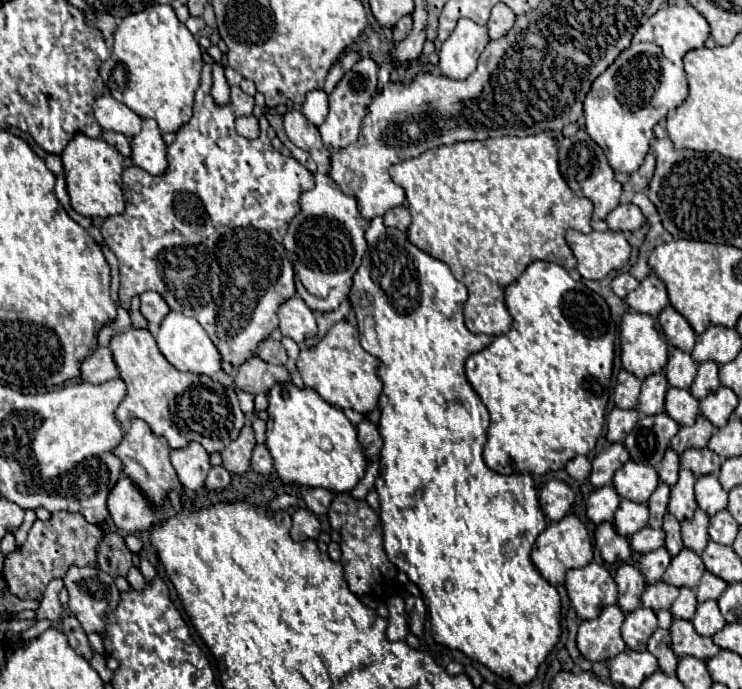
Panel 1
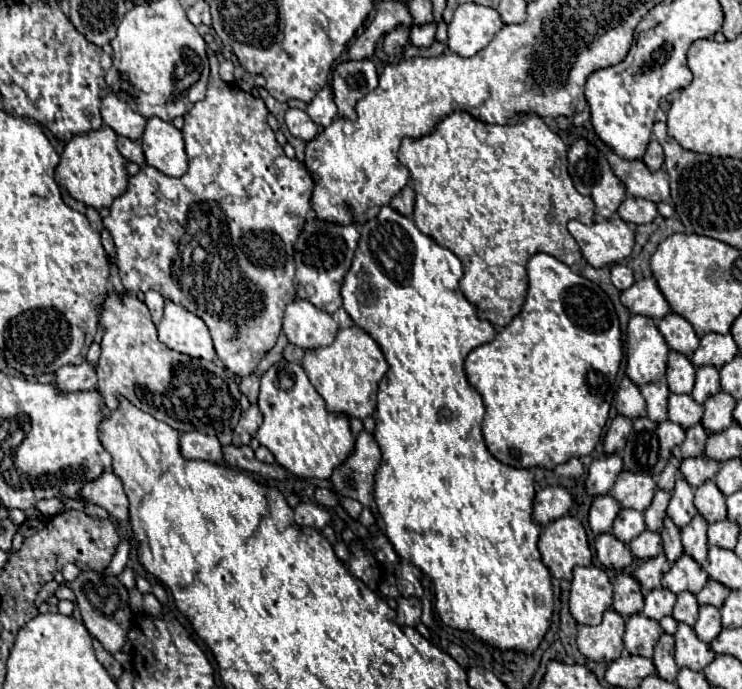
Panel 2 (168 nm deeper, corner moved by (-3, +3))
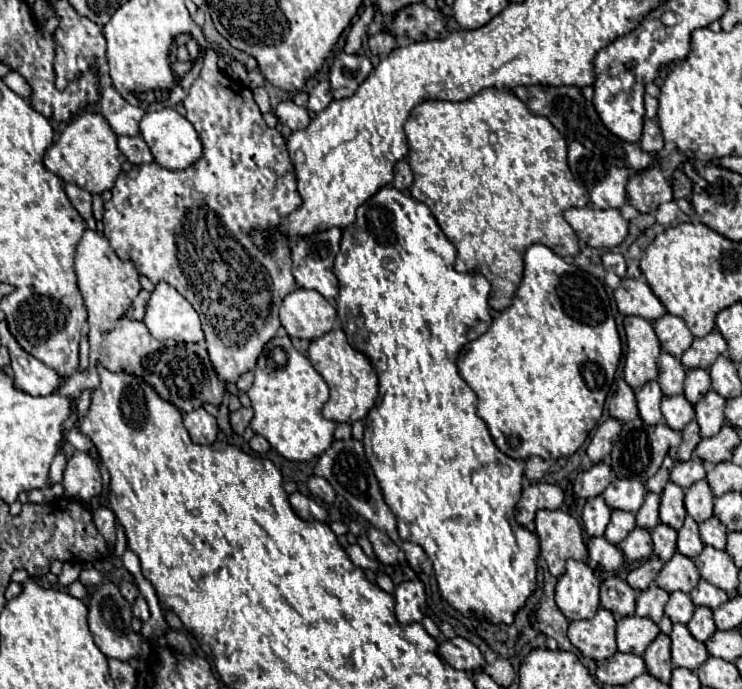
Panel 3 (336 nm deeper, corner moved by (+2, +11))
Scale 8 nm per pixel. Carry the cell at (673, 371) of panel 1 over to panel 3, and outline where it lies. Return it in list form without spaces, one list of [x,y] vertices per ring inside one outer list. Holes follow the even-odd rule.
[[[662,352],[658,360],[658,368],[660,368],[658,384],[666,396],[676,396],[678,392],[684,392],[686,368],[678,358],[674,358],[668,352]]]

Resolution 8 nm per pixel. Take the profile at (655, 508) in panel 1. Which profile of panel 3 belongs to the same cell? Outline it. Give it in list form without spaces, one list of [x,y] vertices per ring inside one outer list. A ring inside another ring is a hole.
[[[648,492],[642,508],[636,512],[636,524],[646,530],[654,530],[658,524],[658,506],[660,506],[660,494]]]

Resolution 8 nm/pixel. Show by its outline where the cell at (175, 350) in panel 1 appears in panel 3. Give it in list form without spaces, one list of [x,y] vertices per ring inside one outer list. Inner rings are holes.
[[[166,282],[156,284],[146,308],[144,324],[158,340],[172,338],[178,342],[204,342],[204,330],[196,310]]]

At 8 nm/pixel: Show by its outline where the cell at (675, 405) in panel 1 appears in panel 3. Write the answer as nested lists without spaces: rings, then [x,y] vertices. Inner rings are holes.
[[[684,394],[664,396],[662,398],[662,414],[670,428],[682,430],[694,418],[694,406],[686,400]]]

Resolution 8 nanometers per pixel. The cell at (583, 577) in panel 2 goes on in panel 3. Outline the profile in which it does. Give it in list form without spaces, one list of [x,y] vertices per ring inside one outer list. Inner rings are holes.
[[[578,560],[566,562],[566,572],[556,584],[556,604],[568,620],[592,618],[600,606],[600,580],[594,570]]]

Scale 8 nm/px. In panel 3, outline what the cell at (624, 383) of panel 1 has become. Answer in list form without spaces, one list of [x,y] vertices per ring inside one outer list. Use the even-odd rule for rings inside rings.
[[[620,378],[616,382],[616,392],[610,398],[610,416],[614,416],[616,420],[634,420],[634,416],[638,416],[638,406],[636,406],[636,396],[634,390],[626,384],[624,378]]]

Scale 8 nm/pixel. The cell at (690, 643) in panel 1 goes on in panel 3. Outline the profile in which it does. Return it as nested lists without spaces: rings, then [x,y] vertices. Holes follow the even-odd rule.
[[[674,624],[674,630],[670,634],[672,638],[672,666],[678,668],[690,668],[696,670],[710,654],[704,646],[704,642],[698,642],[686,624]]]

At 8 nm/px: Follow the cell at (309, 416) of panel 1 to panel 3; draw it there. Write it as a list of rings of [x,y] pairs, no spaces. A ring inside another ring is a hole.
[[[280,330],[280,334],[264,346],[248,396],[254,408],[250,428],[264,436],[270,446],[286,460],[308,462],[330,448],[336,424],[322,416],[322,406],[328,400],[328,386],[324,378],[312,368],[310,360],[292,346],[290,336],[284,334],[284,330]]]

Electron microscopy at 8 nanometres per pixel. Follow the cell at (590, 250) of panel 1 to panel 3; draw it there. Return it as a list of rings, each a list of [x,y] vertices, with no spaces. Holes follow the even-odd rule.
[[[568,208],[564,220],[574,228],[576,236],[592,248],[614,248],[628,236],[628,222],[616,208]]]

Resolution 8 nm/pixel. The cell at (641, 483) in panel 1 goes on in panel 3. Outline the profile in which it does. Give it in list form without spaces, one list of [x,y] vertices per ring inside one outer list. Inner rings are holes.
[[[616,478],[604,490],[606,504],[612,510],[626,510],[626,512],[638,512],[644,502],[644,494],[646,494],[644,484],[634,478]]]

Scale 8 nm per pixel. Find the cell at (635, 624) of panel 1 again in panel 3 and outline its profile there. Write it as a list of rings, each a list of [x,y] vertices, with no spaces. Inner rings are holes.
[[[624,616],[618,620],[616,642],[620,652],[630,652],[642,656],[646,646],[660,634],[660,628],[642,616]]]

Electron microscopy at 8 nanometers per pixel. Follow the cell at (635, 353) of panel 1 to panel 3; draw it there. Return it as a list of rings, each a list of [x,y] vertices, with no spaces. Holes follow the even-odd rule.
[[[626,316],[624,330],[628,340],[624,380],[632,388],[640,388],[658,376],[658,356],[662,348],[652,324],[640,316]]]

